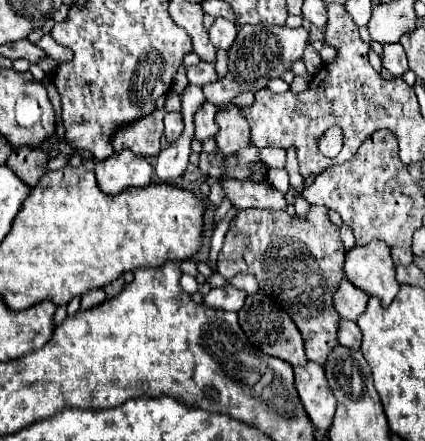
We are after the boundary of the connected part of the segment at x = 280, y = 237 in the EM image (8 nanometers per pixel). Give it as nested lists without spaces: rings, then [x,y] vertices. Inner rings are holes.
[[[310,207],[310,213],[298,219],[292,219],[286,211],[266,211],[266,209],[248,208],[240,210],[230,223],[226,233],[224,247],[218,255],[218,273],[226,279],[232,279],[238,273],[250,273],[258,279],[258,285],[264,293],[270,293],[284,311],[292,317],[298,331],[304,337],[306,357],[318,365],[324,365],[332,349],[338,345],[336,331],[340,325],[340,315],[334,309],[332,297],[344,279],[344,243],[340,239],[340,229],[336,229],[328,219],[326,207]]]

